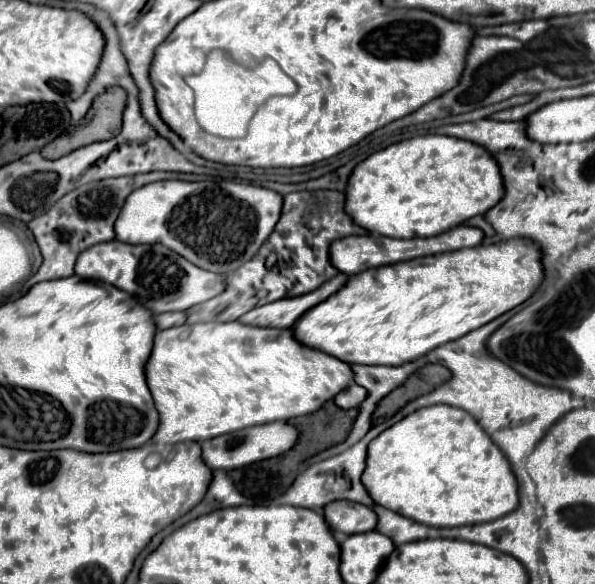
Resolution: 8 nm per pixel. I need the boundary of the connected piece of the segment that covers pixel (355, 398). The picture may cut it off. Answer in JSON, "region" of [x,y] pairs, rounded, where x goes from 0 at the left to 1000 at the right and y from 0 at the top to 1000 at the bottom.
{"region":[[[590,658],[590,661],[583,661],[583,668],[573,668],[573,671],[560,682],[560,688],[563,688],[563,695],[570,695],[570,699],[600,699],[600,695],[613,685],[613,678],[617,678],[617,668],[610,668],[610,664],[600,661],[600,658]]]}

